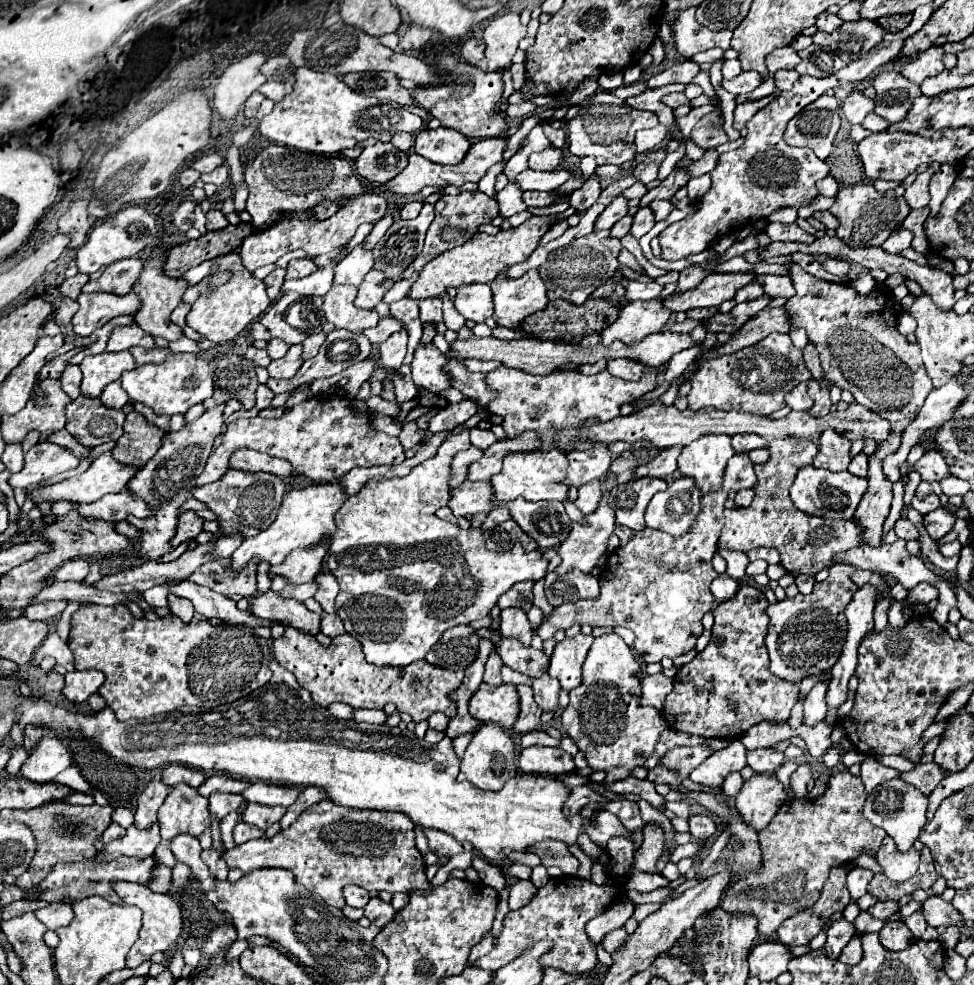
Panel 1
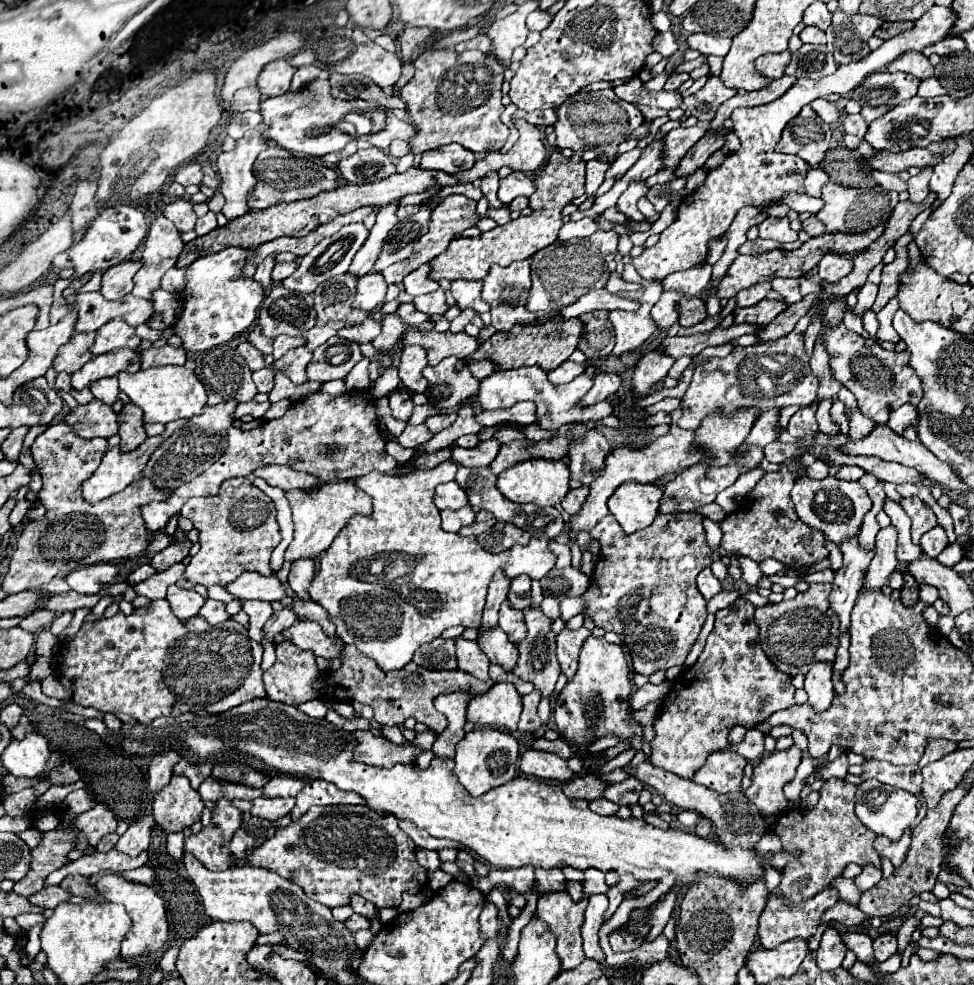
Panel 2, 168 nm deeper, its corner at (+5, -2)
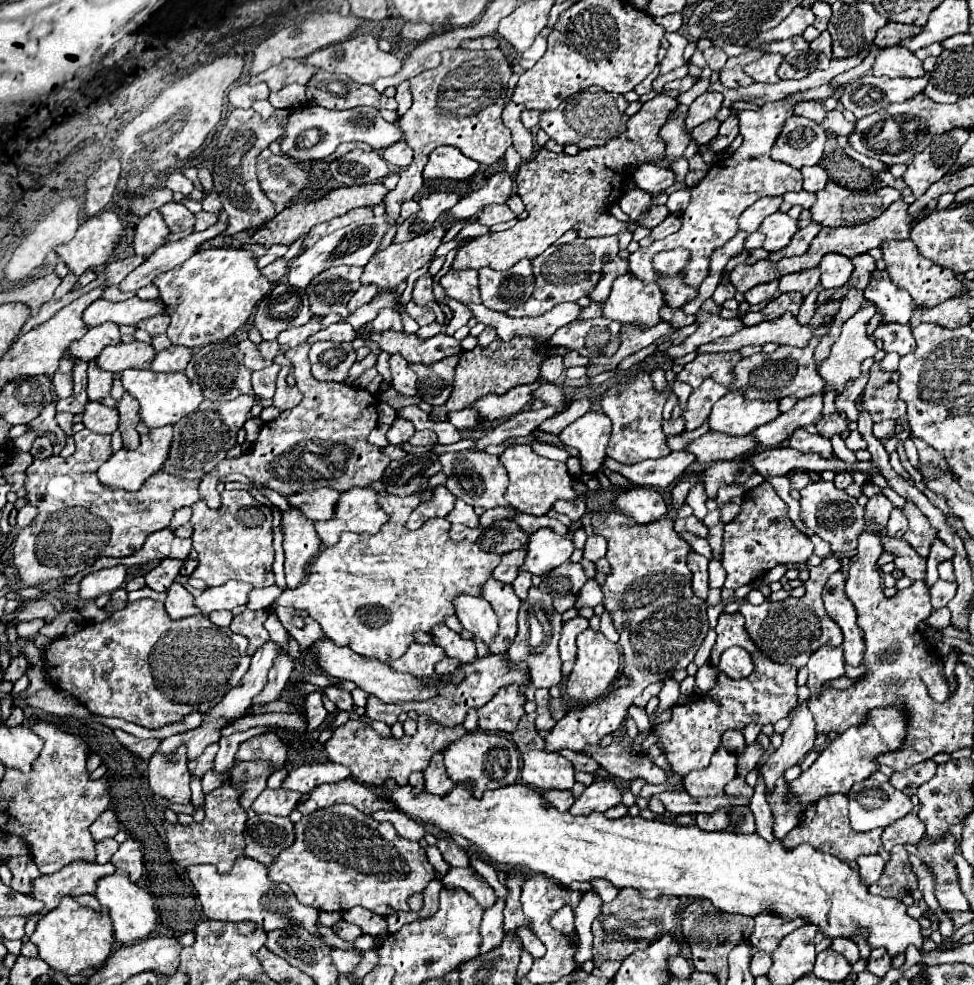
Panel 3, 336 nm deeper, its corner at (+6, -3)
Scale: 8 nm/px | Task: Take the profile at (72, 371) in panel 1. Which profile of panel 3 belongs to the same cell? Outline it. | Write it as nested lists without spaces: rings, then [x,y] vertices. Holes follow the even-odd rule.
[[[63,356],[61,358],[61,366],[53,376],[53,388],[57,398],[69,398],[73,394],[73,378],[71,378],[71,368],[73,368],[73,360]]]

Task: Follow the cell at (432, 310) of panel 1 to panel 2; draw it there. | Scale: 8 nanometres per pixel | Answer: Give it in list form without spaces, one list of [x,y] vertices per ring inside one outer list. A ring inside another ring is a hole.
[[[438,289],[434,293],[426,293],[426,295],[418,295],[414,297],[412,301],[416,305],[418,311],[426,313],[426,315],[444,315],[450,307],[446,303],[446,297],[444,297],[444,289]]]

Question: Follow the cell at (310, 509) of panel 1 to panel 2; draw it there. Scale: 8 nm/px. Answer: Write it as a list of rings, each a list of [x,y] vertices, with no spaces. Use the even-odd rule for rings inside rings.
[[[334,481],[324,483],[320,489],[314,491],[288,491],[286,493],[292,519],[294,519],[294,539],[286,549],[286,559],[296,561],[302,557],[318,557],[324,553],[340,529],[348,523],[352,515],[370,515],[372,513],[372,499],[354,485],[354,481]]]

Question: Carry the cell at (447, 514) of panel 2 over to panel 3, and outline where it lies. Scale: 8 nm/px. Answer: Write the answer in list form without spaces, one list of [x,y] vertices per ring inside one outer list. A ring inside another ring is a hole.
[[[457,500],[457,502],[455,502],[455,508],[447,514],[447,520],[449,520],[451,524],[465,524],[465,526],[469,526],[469,528],[475,528],[475,526],[479,524],[479,516],[475,514],[473,506],[465,504],[463,500]]]

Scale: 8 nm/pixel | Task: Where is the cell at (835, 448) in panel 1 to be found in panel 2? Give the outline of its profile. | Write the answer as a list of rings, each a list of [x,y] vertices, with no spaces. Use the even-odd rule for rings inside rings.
[[[814,461],[810,467],[806,467],[806,473],[804,473],[806,477],[812,477],[812,479],[822,479],[822,477],[826,477],[828,475],[828,467],[826,467],[826,463],[824,461]]]

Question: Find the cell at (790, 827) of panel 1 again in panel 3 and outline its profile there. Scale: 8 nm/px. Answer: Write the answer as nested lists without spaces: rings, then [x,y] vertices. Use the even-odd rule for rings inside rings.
[[[827,794],[823,796],[819,802],[817,802],[817,812],[815,812],[815,818],[811,820],[811,824],[803,826],[795,826],[783,840],[781,844],[787,846],[787,848],[795,848],[803,842],[807,842],[817,848],[817,850],[823,850],[825,853],[829,853],[843,862],[849,862],[849,860],[857,860],[859,856],[865,856],[865,854],[877,854],[879,846],[881,846],[881,830],[871,830],[871,832],[857,832],[851,828],[849,824],[849,810],[847,810],[847,796],[845,794]]]

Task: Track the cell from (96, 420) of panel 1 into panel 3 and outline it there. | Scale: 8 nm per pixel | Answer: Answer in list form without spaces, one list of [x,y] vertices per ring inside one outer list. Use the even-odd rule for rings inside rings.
[[[87,402],[83,410],[83,424],[87,430],[97,434],[113,434],[119,424],[119,414],[115,408],[107,408],[101,402]]]

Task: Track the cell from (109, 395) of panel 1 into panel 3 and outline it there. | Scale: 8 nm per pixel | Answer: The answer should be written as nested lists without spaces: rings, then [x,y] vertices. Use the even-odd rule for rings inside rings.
[[[95,360],[89,362],[89,386],[87,386],[87,396],[89,400],[103,400],[105,396],[109,396],[111,386],[113,386],[113,372],[105,372],[101,370]]]

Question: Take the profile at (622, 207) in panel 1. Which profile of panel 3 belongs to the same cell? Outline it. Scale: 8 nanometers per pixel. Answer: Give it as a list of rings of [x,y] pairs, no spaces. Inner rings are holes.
[[[641,164],[635,172],[633,172],[633,180],[637,184],[639,190],[649,192],[649,194],[657,194],[667,190],[669,186],[675,184],[673,178],[673,170],[665,170],[653,164]]]

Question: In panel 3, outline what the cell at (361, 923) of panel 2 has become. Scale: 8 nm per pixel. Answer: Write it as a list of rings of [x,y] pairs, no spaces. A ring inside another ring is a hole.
[[[339,920],[339,922],[333,926],[333,932],[335,932],[339,938],[347,940],[347,942],[353,942],[357,936],[361,936],[361,928],[355,926],[355,924],[349,924],[349,922],[345,922],[345,920]]]

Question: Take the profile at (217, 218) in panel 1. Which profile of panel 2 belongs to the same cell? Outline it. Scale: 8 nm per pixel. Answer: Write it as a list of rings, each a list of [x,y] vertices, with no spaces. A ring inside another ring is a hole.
[[[208,211],[204,217],[200,217],[198,221],[196,221],[196,233],[198,235],[206,235],[206,233],[210,233],[212,229],[216,229],[218,225],[216,225],[216,215],[212,213],[212,211]]]

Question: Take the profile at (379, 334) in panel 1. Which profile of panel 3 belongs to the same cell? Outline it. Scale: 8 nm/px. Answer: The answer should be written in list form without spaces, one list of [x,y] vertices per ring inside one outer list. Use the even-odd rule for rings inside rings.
[[[337,322],[327,326],[325,330],[319,330],[315,336],[311,336],[311,340],[307,340],[309,344],[313,344],[315,340],[331,340],[331,342],[353,342],[355,340],[357,330],[351,328],[347,322]]]

